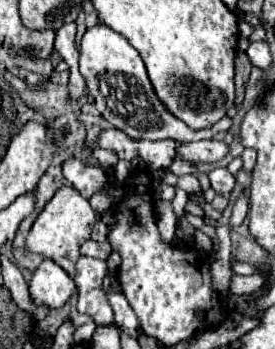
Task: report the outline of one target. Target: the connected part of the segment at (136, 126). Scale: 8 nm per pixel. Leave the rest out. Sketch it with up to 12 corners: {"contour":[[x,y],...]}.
{"contour":[[105,24],[83,34],[97,110],[135,140],[189,140],[139,52]]}

